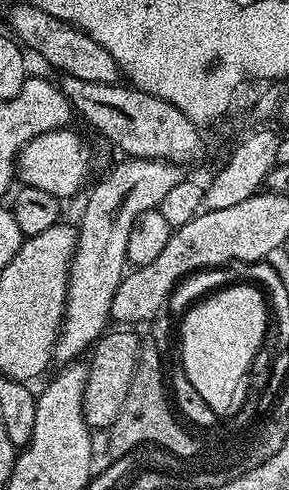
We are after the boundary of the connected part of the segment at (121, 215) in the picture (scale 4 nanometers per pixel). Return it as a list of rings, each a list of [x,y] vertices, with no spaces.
[[[164,159],[121,160],[94,188],[89,188],[82,220],[76,223],[78,245],[70,263],[70,284],[66,287],[66,313],[62,316],[62,330],[54,344],[53,358],[59,364],[73,363],[85,356],[102,338],[111,322],[112,297],[128,270],[126,246],[132,225],[146,211],[153,211],[164,196],[184,178],[179,164]]]

